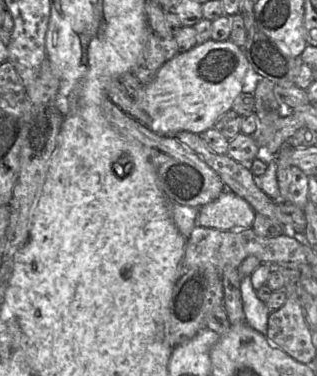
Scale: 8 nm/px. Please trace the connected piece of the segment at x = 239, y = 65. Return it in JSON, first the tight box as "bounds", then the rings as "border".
{"bounds":[131,39,249,136],"border":[[[208,39],[197,44],[188,51],[179,52],[166,61],[156,72],[153,79],[142,85],[133,98],[134,107],[131,115],[150,130],[160,135],[174,136],[181,131],[200,134],[213,128],[216,121],[227,111],[235,97],[242,92],[244,79],[249,64],[243,49],[229,40],[213,41]]]}

